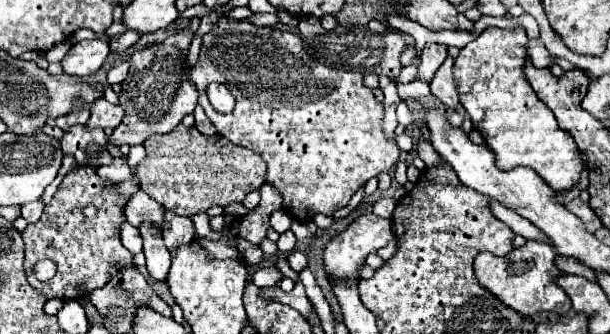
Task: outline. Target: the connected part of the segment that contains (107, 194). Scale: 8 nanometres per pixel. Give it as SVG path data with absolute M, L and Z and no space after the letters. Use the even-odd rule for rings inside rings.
M75 167L71 169L63 183L59 185L57 193L53 195L53 199L45 205L43 215L37 223L27 225L23 231L23 241L25 241L25 273L27 273L27 281L29 285L43 293L47 299L61 299L61 301L71 301L71 299L79 299L79 297L87 297L91 291L101 289L107 285L107 281L111 277L115 277L115 273L127 269L133 265L133 255L127 253L127 249L121 245L119 241L119 225L123 223L123 205L125 201L115 193L113 183L105 183L97 177L95 169L91 167ZM39 259L53 259L57 263L57 273L53 279L41 283L35 279L33 275L33 265Z

